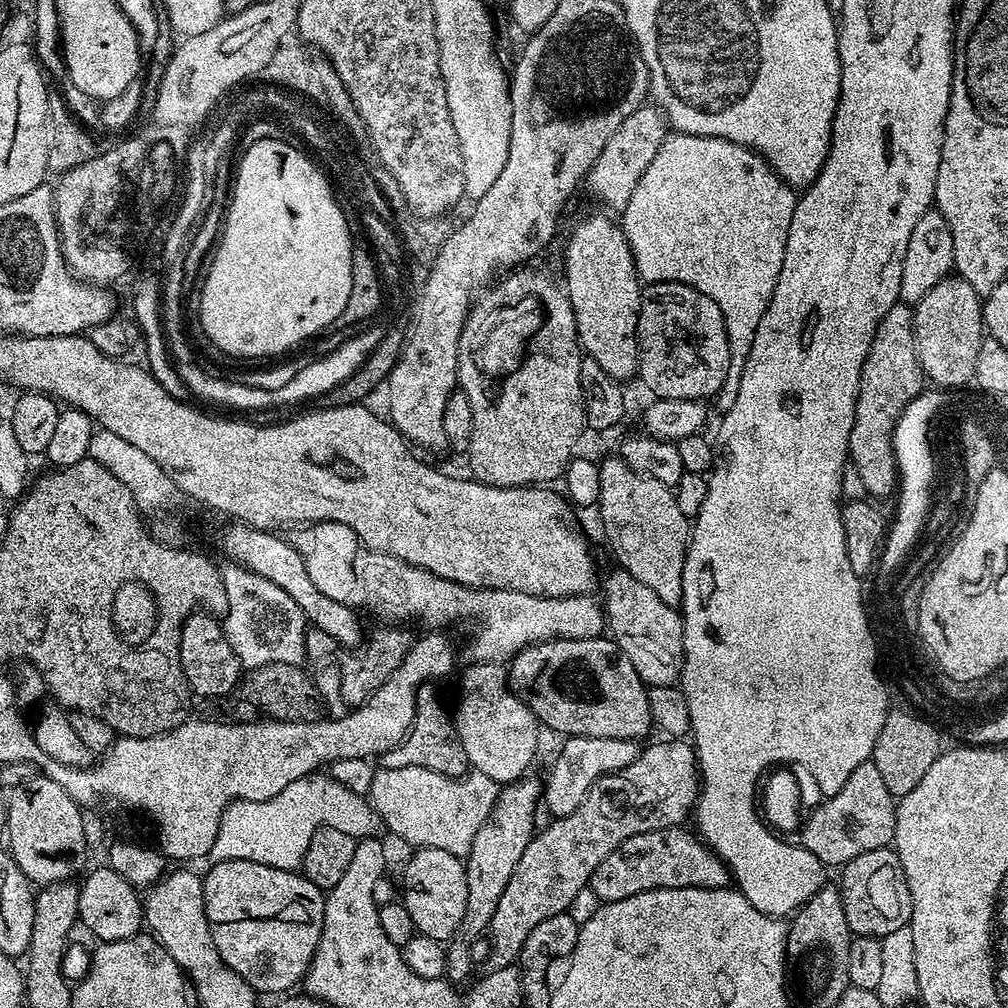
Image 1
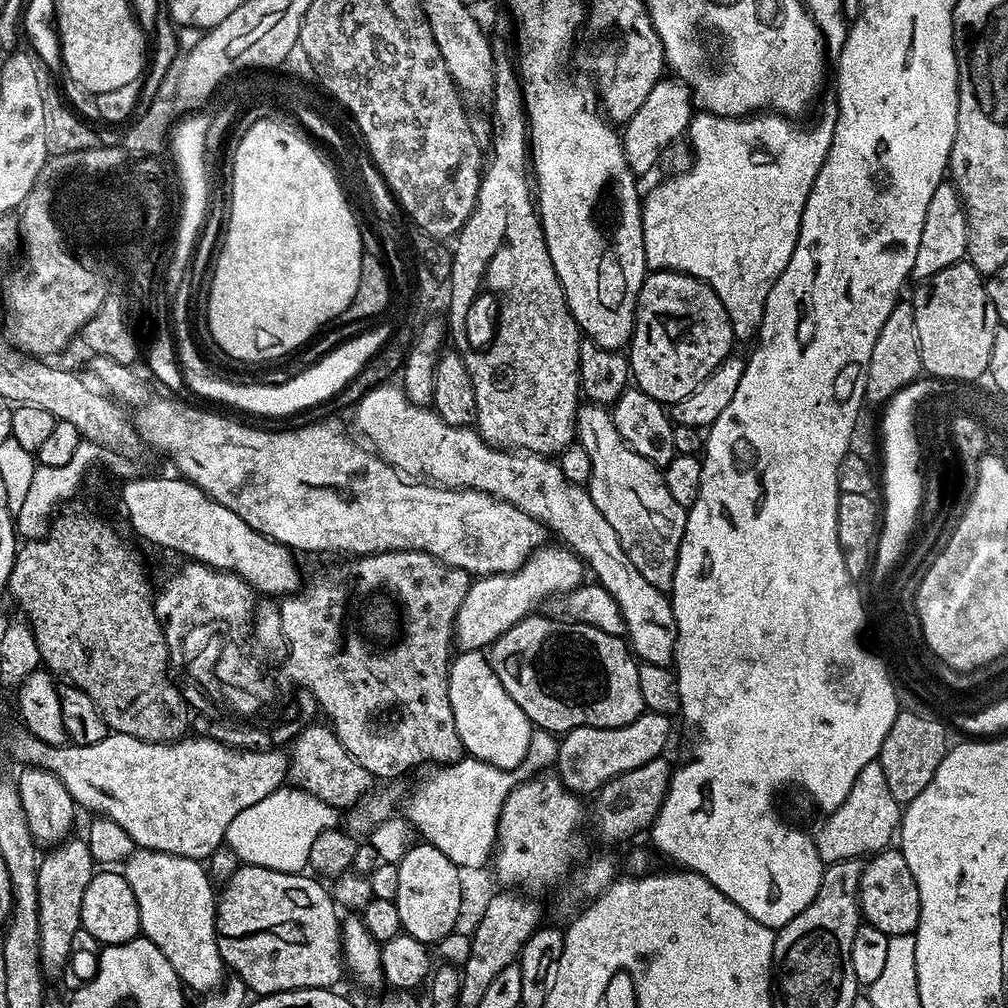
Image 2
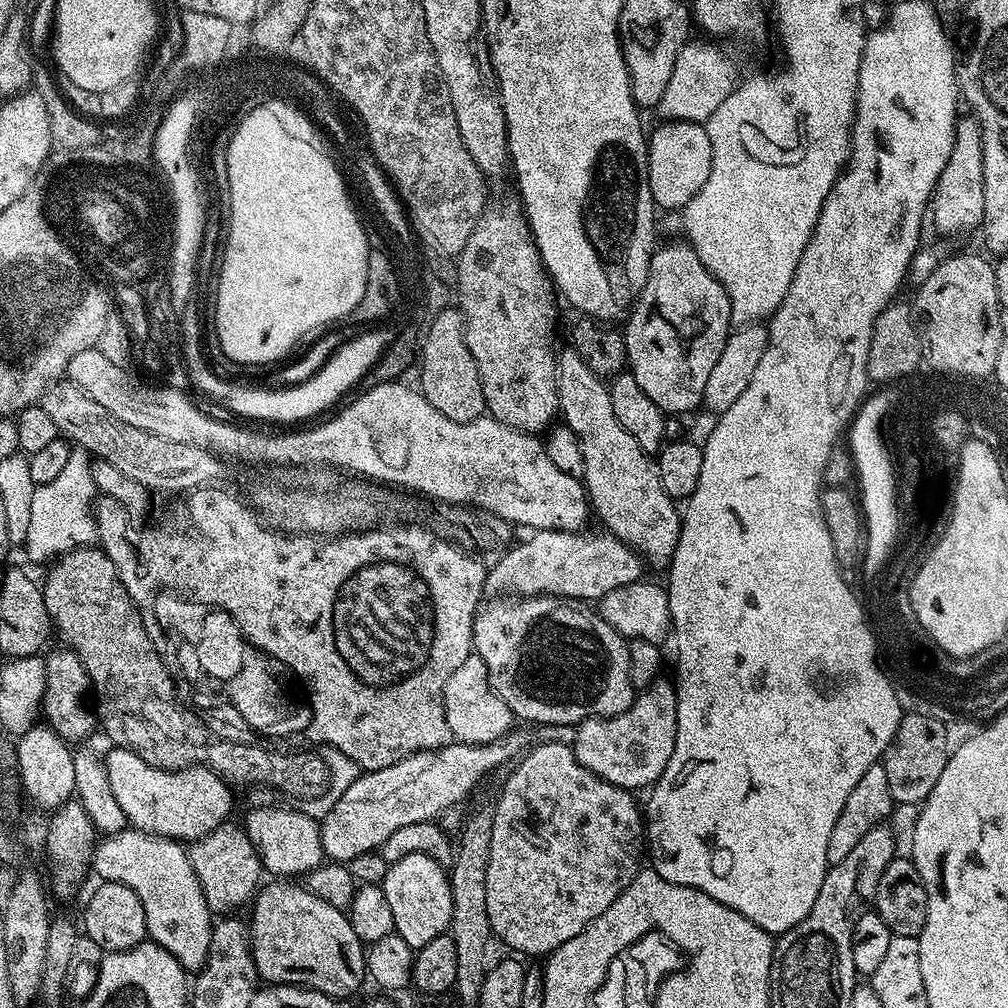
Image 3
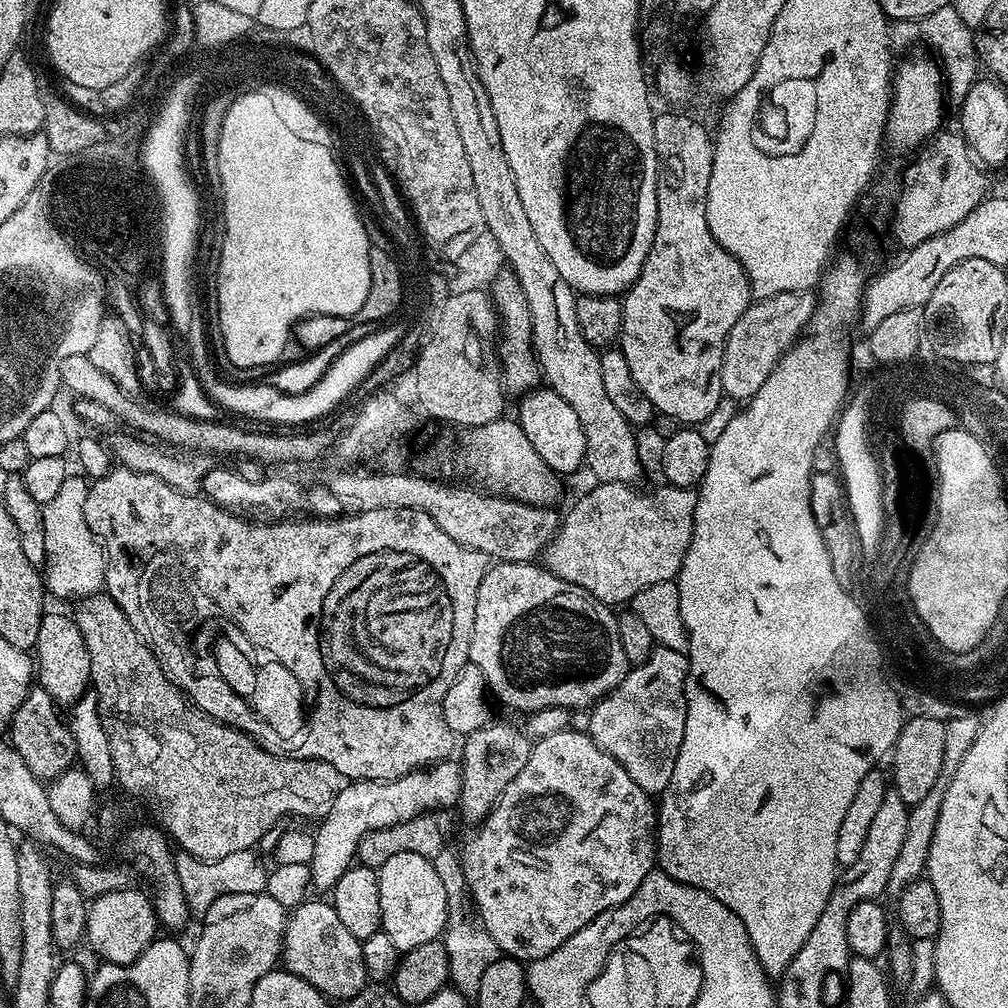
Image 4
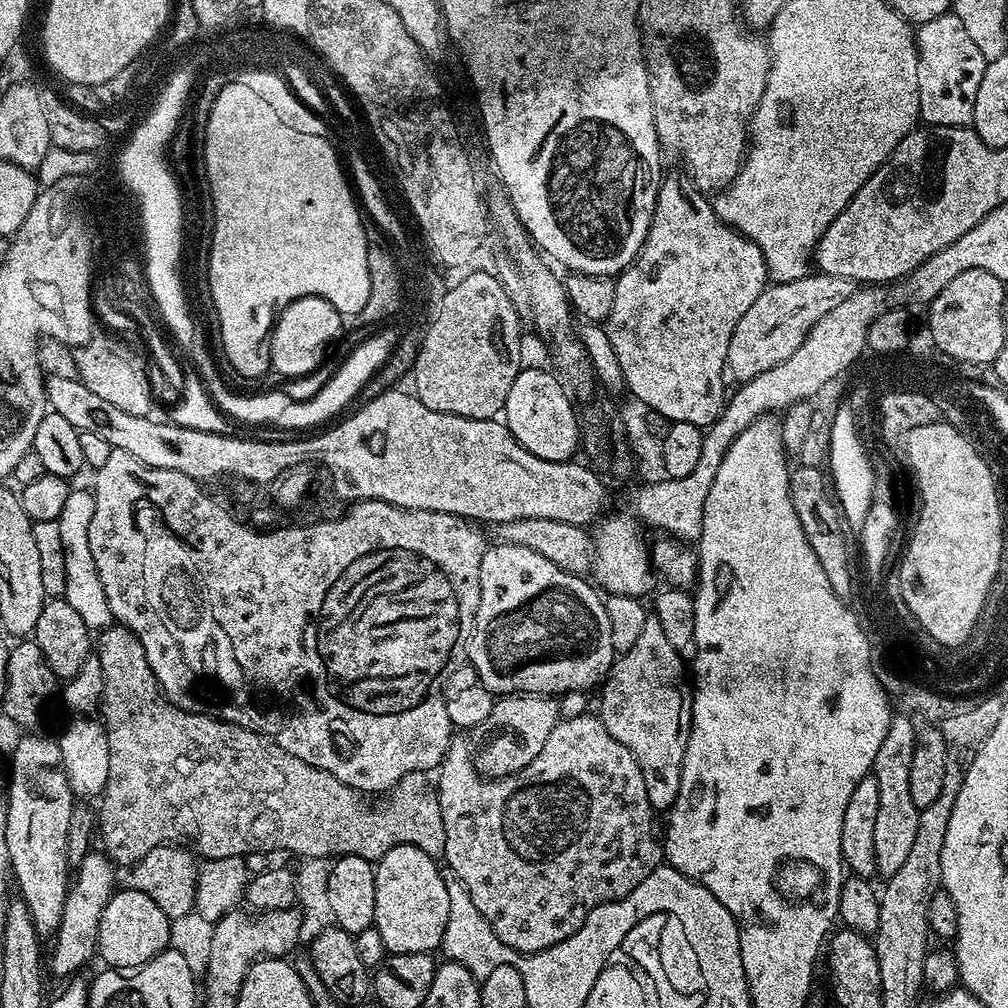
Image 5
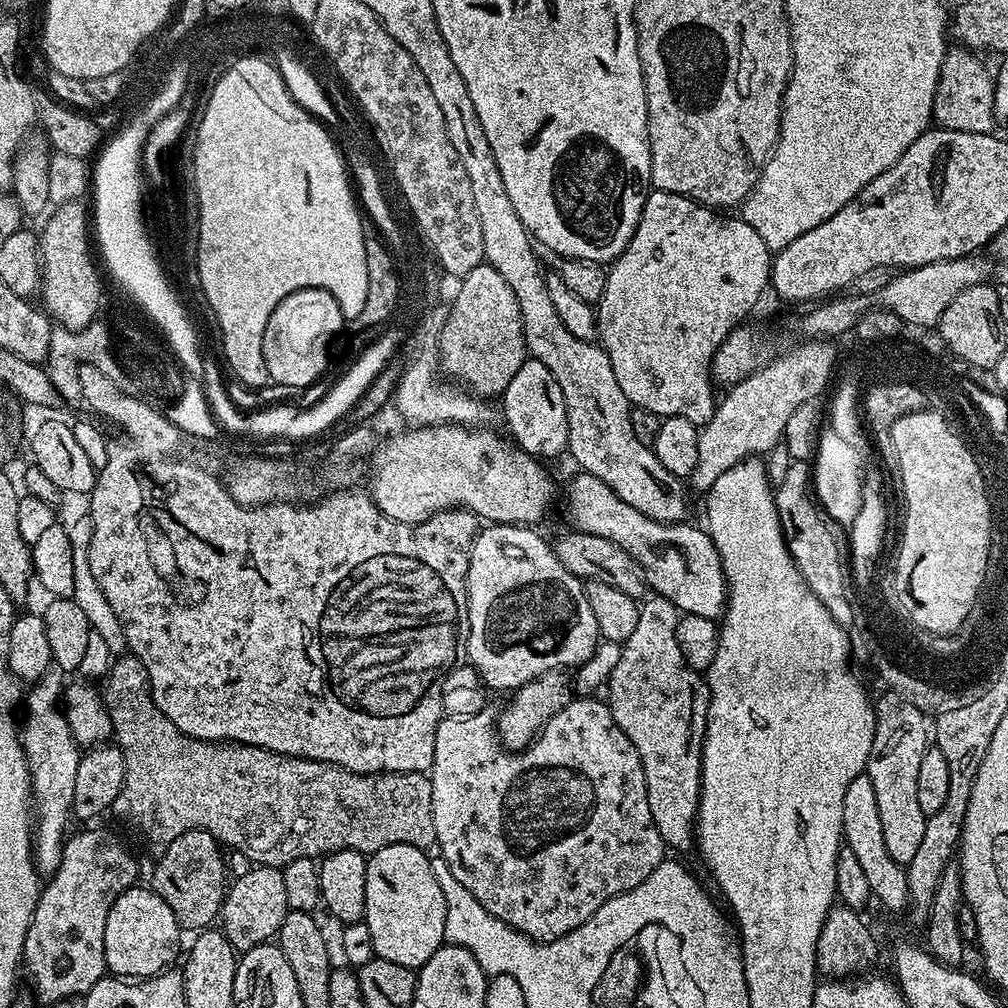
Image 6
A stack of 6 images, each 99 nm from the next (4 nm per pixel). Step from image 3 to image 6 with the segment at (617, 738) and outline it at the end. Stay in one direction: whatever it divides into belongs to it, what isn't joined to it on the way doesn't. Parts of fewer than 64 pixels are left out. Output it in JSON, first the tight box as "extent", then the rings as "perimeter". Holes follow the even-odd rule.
{"extent":[606,594,708,852],"perimeter":[[[655,594],[649,595],[640,604],[638,626],[634,629],[634,634],[630,634],[630,638],[624,640],[621,647],[621,657],[618,659],[618,664],[614,668],[613,673],[608,678],[606,685],[606,693],[608,692],[608,696],[606,695],[606,703],[612,712],[614,722],[618,722],[622,734],[626,734],[626,738],[630,738],[630,742],[634,742],[634,750],[638,750],[638,758],[642,758],[642,766],[646,774],[646,790],[650,798],[650,814],[658,826],[658,834],[662,834],[665,845],[669,849],[677,848],[678,851],[684,852],[688,847],[691,849],[694,844],[694,825],[696,822],[698,802],[700,801],[700,767],[702,766],[702,750],[704,749],[704,731],[706,730],[706,722],[708,721],[708,686],[705,677],[698,674],[697,669],[691,668],[682,654],[680,643],[676,637],[676,627],[680,624],[680,618],[681,613],[676,611],[676,607],[661,596]]]}

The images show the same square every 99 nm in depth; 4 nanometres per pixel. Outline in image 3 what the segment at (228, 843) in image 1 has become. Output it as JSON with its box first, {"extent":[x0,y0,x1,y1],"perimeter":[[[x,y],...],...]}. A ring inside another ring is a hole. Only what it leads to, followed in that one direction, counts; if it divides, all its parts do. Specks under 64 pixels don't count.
{"extent":[242,807,325,878],"perimeter":[[[292,807],[292,808],[256,808],[253,810],[252,813],[249,814],[248,817],[245,818],[245,820],[242,820],[242,827],[245,830],[245,832],[248,833],[248,838],[250,842],[253,843],[253,846],[255,846],[257,850],[257,854],[260,856],[260,861],[263,864],[263,871],[268,874],[270,874],[270,872],[273,872],[273,874],[276,875],[273,877],[276,877],[276,878],[303,877],[305,874],[314,871],[316,868],[319,868],[319,866],[321,866],[322,864],[322,861],[325,859],[323,846],[320,844],[321,825],[317,823],[317,821],[312,820],[306,814],[297,810],[295,807]]]}

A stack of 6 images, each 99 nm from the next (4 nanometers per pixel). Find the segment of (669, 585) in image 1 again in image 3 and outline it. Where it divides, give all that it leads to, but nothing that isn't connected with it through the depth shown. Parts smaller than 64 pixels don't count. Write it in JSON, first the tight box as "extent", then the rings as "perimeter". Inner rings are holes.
{"extent":[556,347,681,569],"perimeter":[[[565,347],[564,353],[556,356],[557,396],[560,399],[559,415],[563,423],[578,438],[582,446],[582,462],[584,475],[582,483],[584,491],[588,493],[588,502],[593,513],[600,515],[605,529],[617,536],[628,548],[633,548],[640,555],[641,561],[652,568],[667,569],[674,558],[674,550],[678,546],[680,537],[681,509],[677,501],[671,500],[662,490],[662,478],[658,478],[655,459],[634,442],[633,436],[618,422],[614,414],[614,405],[610,402],[609,385],[576,352],[576,349]]]}

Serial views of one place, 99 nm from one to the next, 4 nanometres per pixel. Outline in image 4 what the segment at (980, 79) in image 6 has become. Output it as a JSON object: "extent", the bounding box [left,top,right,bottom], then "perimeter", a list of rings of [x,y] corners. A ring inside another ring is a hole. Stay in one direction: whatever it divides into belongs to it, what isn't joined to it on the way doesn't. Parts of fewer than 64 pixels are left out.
{"extent":[888,4,980,102],"perimeter":[[[952,4],[941,8],[941,10],[934,11],[919,22],[896,20],[891,21],[888,27],[888,37],[891,40],[893,49],[900,50],[900,48],[908,48],[921,36],[926,43],[930,44],[936,50],[942,60],[940,66],[947,93],[956,102],[964,100],[966,94],[969,93],[970,86],[978,78],[977,70],[980,70],[976,38],[972,34],[974,34],[973,29],[966,25]]]}

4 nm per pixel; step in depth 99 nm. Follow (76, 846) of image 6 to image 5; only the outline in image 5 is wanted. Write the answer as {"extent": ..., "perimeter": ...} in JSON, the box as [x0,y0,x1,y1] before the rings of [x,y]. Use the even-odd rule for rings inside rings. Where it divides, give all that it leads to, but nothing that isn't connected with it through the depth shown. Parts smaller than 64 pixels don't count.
{"extent":[46,850,118,978],"perimeter":[[[89,850],[86,858],[82,858],[80,867],[75,869],[74,879],[68,886],[66,906],[62,910],[62,922],[51,937],[52,953],[47,953],[46,968],[49,973],[63,978],[75,977],[79,968],[91,956],[97,955],[98,926],[102,922],[102,910],[110,902],[112,893],[118,888],[118,868],[103,851]]]}

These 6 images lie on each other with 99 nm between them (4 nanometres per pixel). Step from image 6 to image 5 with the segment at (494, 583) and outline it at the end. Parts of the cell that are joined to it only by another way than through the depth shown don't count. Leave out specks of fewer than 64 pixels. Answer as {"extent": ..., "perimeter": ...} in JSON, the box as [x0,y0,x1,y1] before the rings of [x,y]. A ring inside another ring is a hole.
{"extent":[467,542,618,698],"perimeter":[[[496,542],[496,545],[485,547],[480,571],[480,601],[476,611],[476,624],[472,628],[472,639],[468,642],[467,659],[472,660],[472,668],[477,672],[479,683],[483,684],[493,694],[515,696],[517,694],[531,694],[533,696],[550,696],[560,698],[568,691],[582,691],[587,693],[590,688],[603,685],[607,675],[616,663],[618,653],[614,650],[614,641],[610,638],[610,618],[604,609],[601,593],[591,583],[587,584],[584,576],[575,576],[550,562],[550,558],[542,558],[542,554],[534,554],[526,546]]]}

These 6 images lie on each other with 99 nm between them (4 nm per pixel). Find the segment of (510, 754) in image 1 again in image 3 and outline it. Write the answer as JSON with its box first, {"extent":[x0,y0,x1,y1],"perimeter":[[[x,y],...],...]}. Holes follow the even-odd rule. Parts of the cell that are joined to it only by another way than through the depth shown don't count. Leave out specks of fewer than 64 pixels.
{"extent":[444,654,514,744],"perimeter":[[[475,654],[468,656],[466,662],[462,662],[454,674],[450,674],[450,682],[446,682],[444,687],[444,709],[453,737],[464,744],[492,743],[514,728],[512,711],[492,689],[486,662],[482,662],[482,658]]]}

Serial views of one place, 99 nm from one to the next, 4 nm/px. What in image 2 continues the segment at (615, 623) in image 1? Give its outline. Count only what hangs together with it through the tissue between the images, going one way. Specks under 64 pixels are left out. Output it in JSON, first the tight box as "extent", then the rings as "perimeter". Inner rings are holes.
{"extent":[354,382,676,667],"perimeter":[[[389,382],[370,390],[354,406],[356,412],[356,428],[369,440],[377,456],[391,464],[397,472],[408,478],[419,478],[424,482],[438,484],[442,488],[473,488],[479,492],[490,494],[494,499],[506,502],[510,506],[518,506],[530,518],[543,524],[549,533],[560,535],[559,543],[572,549],[584,561],[587,571],[594,575],[595,583],[602,587],[618,602],[618,610],[624,619],[624,631],[627,643],[630,645],[637,661],[654,666],[669,667],[676,655],[676,623],[671,599],[665,593],[658,591],[642,573],[634,567],[634,562],[626,558],[626,550],[622,550],[622,542],[618,542],[618,534],[614,534],[610,522],[602,518],[602,510],[594,506],[587,487],[574,484],[562,474],[559,463],[555,459],[539,456],[525,450],[505,450],[487,444],[480,437],[475,427],[452,428],[431,407],[419,404],[409,404],[408,396],[403,387]]]}

